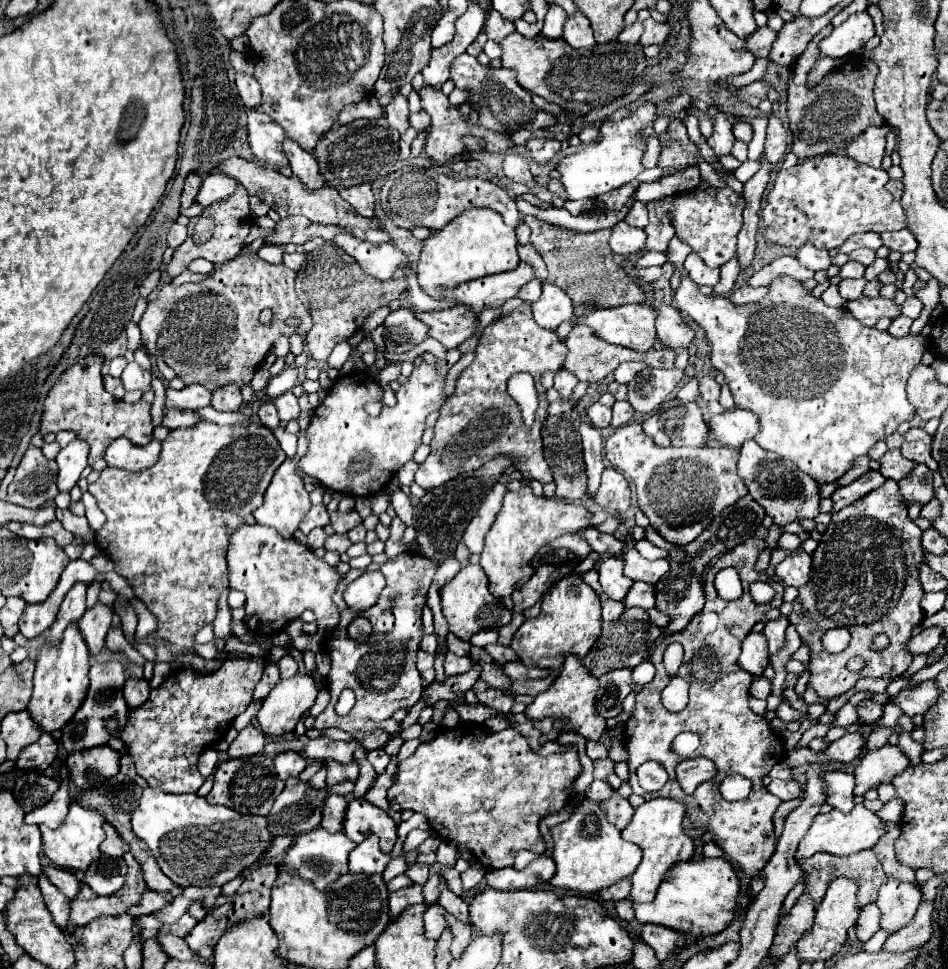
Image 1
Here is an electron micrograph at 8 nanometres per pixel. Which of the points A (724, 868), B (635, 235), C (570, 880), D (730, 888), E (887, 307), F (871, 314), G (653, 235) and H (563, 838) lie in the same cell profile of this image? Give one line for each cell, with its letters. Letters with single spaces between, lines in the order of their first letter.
A D
B
C H
E F
G

